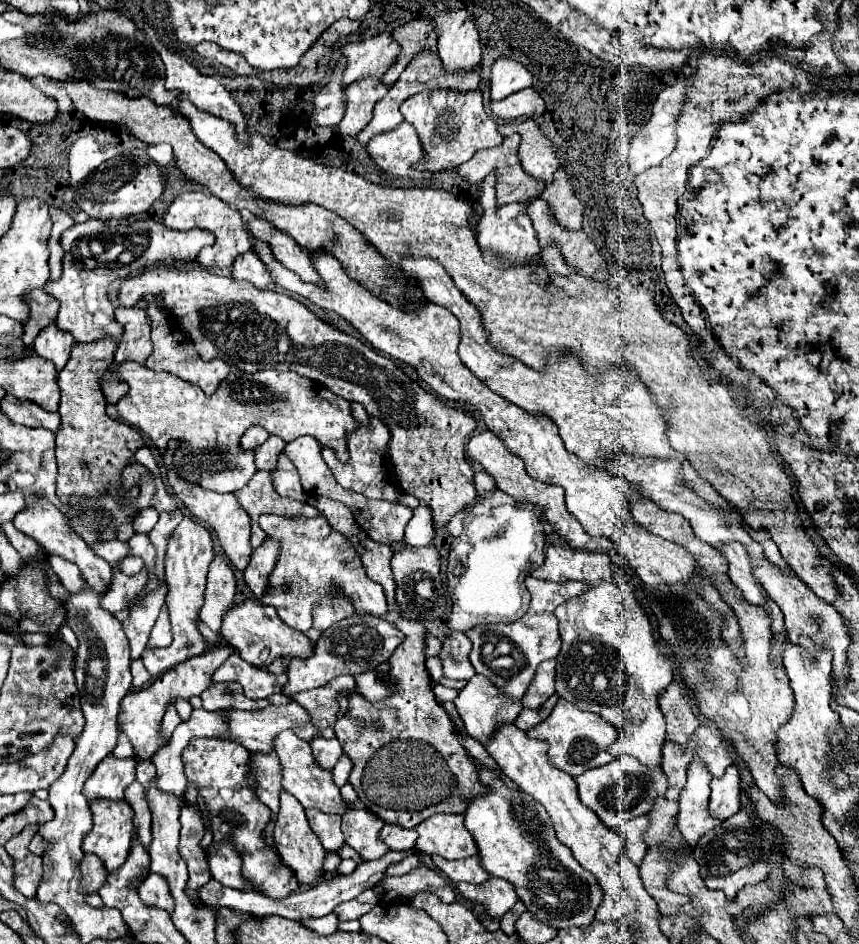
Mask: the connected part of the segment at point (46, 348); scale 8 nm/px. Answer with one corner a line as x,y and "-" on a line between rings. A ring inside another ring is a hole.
50,323
34,339
34,349
44,359
52,361
58,367
58,371
60,371
66,365
66,361
68,361
72,343
74,343
74,339
72,339
72,335
68,331
58,329
56,323

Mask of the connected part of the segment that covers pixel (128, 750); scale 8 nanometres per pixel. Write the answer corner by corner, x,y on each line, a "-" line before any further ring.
118,729
118,743
114,747
114,753
116,753
116,757
132,757
134,755
134,749
132,749
130,739
124,737
120,729

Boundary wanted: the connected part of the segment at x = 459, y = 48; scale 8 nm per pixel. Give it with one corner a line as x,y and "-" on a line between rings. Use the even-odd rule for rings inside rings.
454,9
454,17
436,17
438,55
448,71
472,69
480,63
482,45
474,17
466,9

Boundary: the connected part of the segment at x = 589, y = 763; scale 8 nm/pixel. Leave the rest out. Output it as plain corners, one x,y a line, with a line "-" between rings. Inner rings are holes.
558,699
554,711
550,717
536,727
528,731
528,737
544,739
550,743
548,749
548,759
554,767
570,773
572,777
578,777
582,771
588,771
592,767
602,767
610,763
614,757
608,753
612,741
618,739
618,729
604,721
600,715
590,713
590,711
580,711
576,705
568,703
566,699

